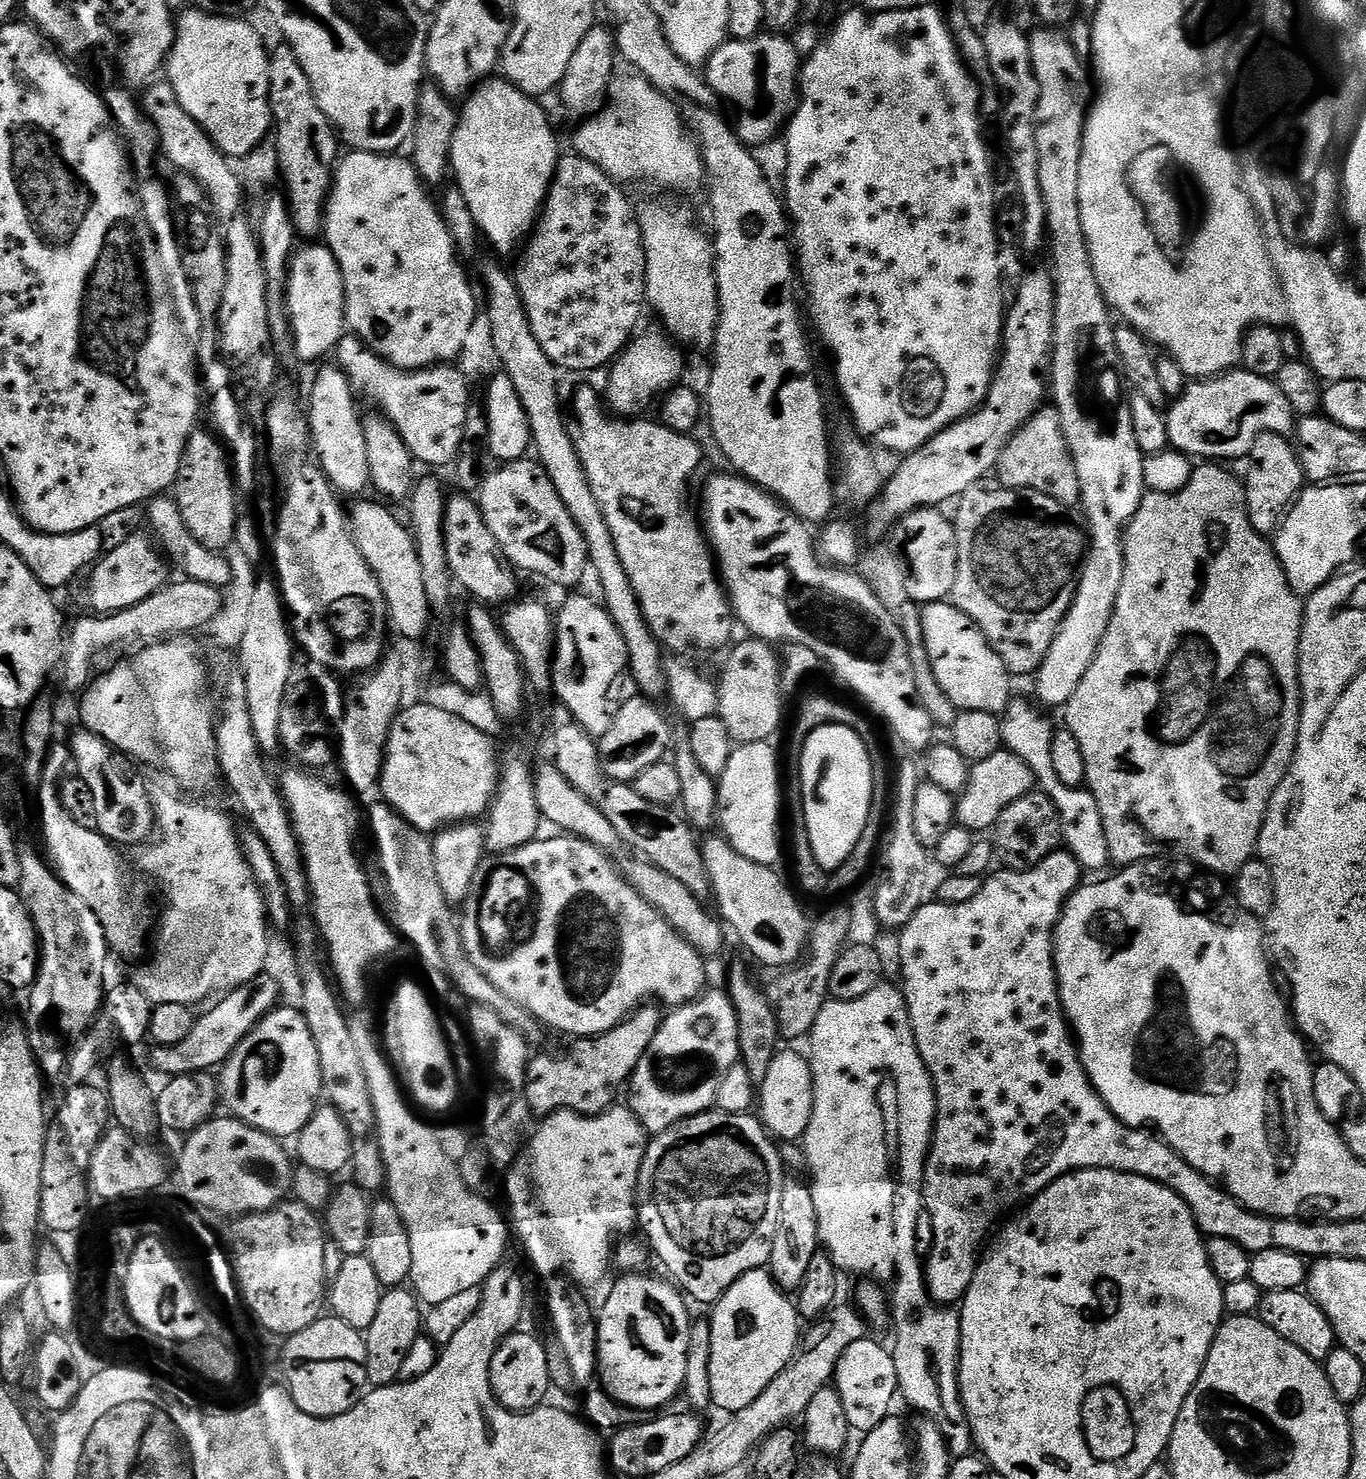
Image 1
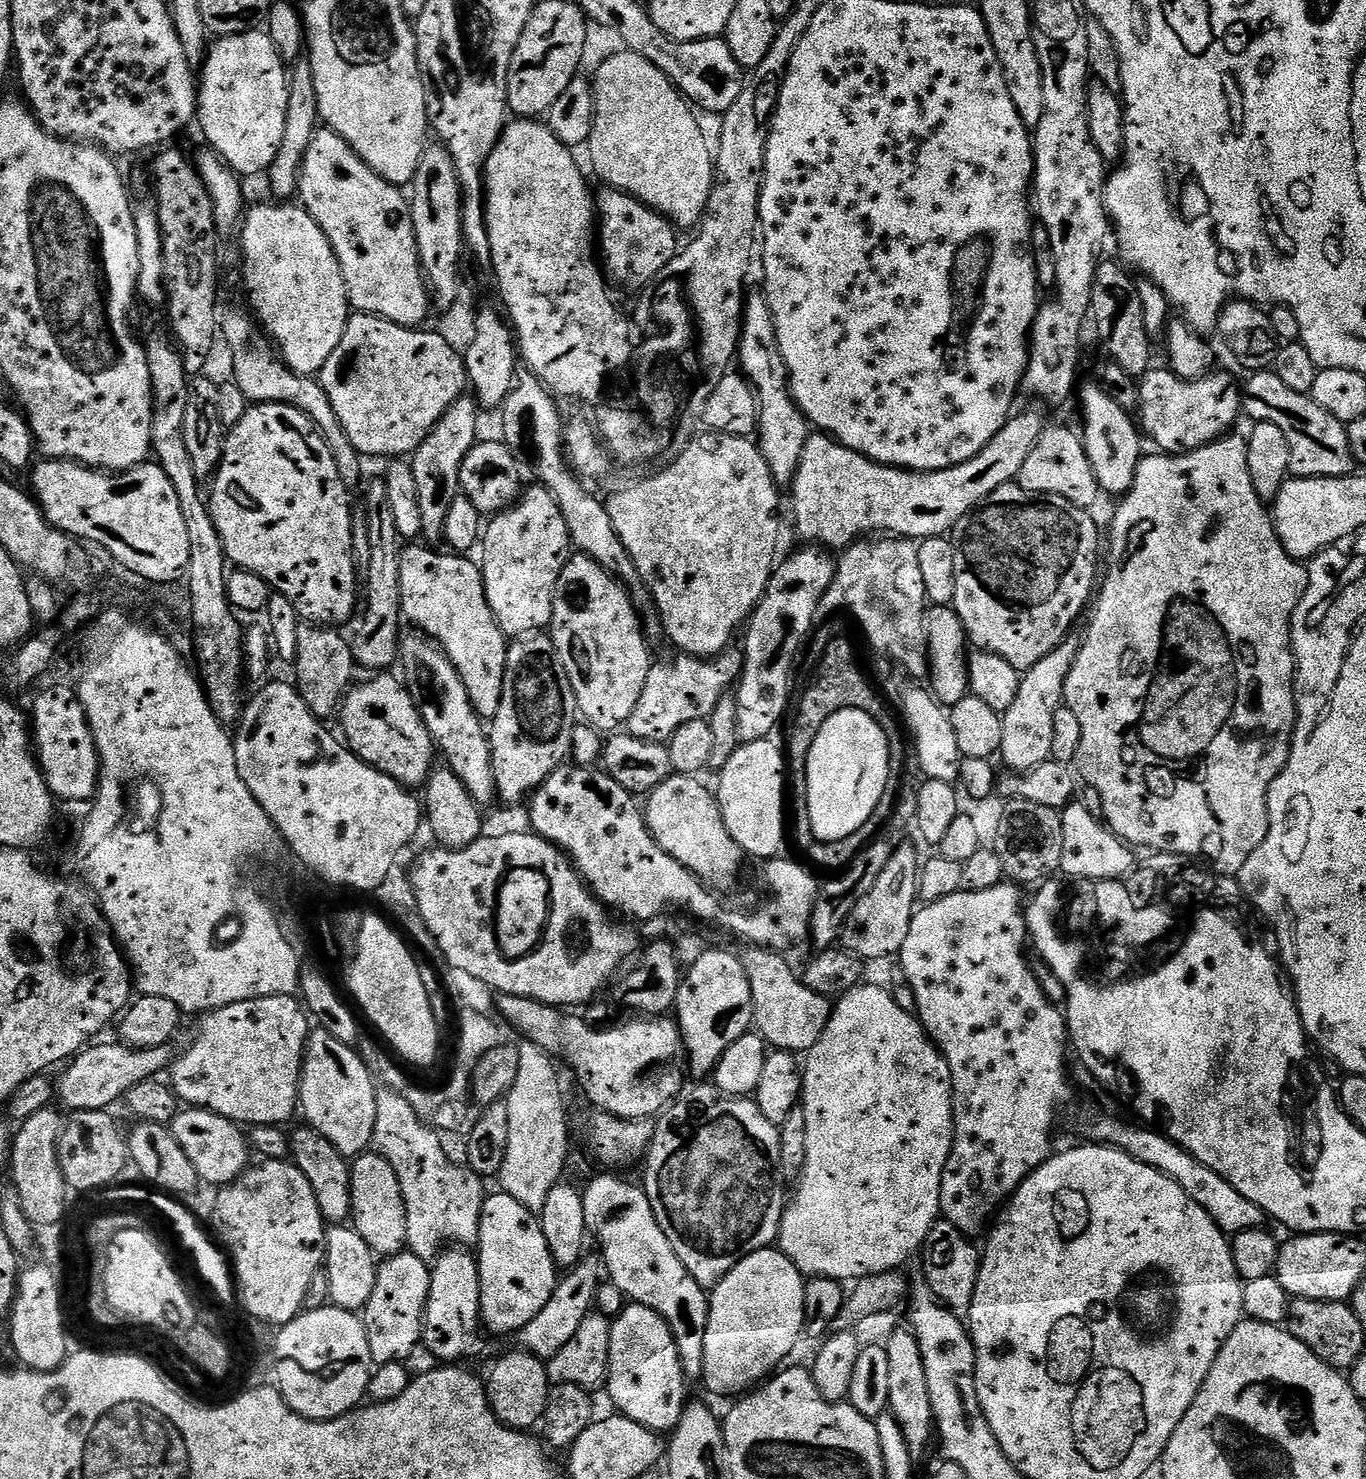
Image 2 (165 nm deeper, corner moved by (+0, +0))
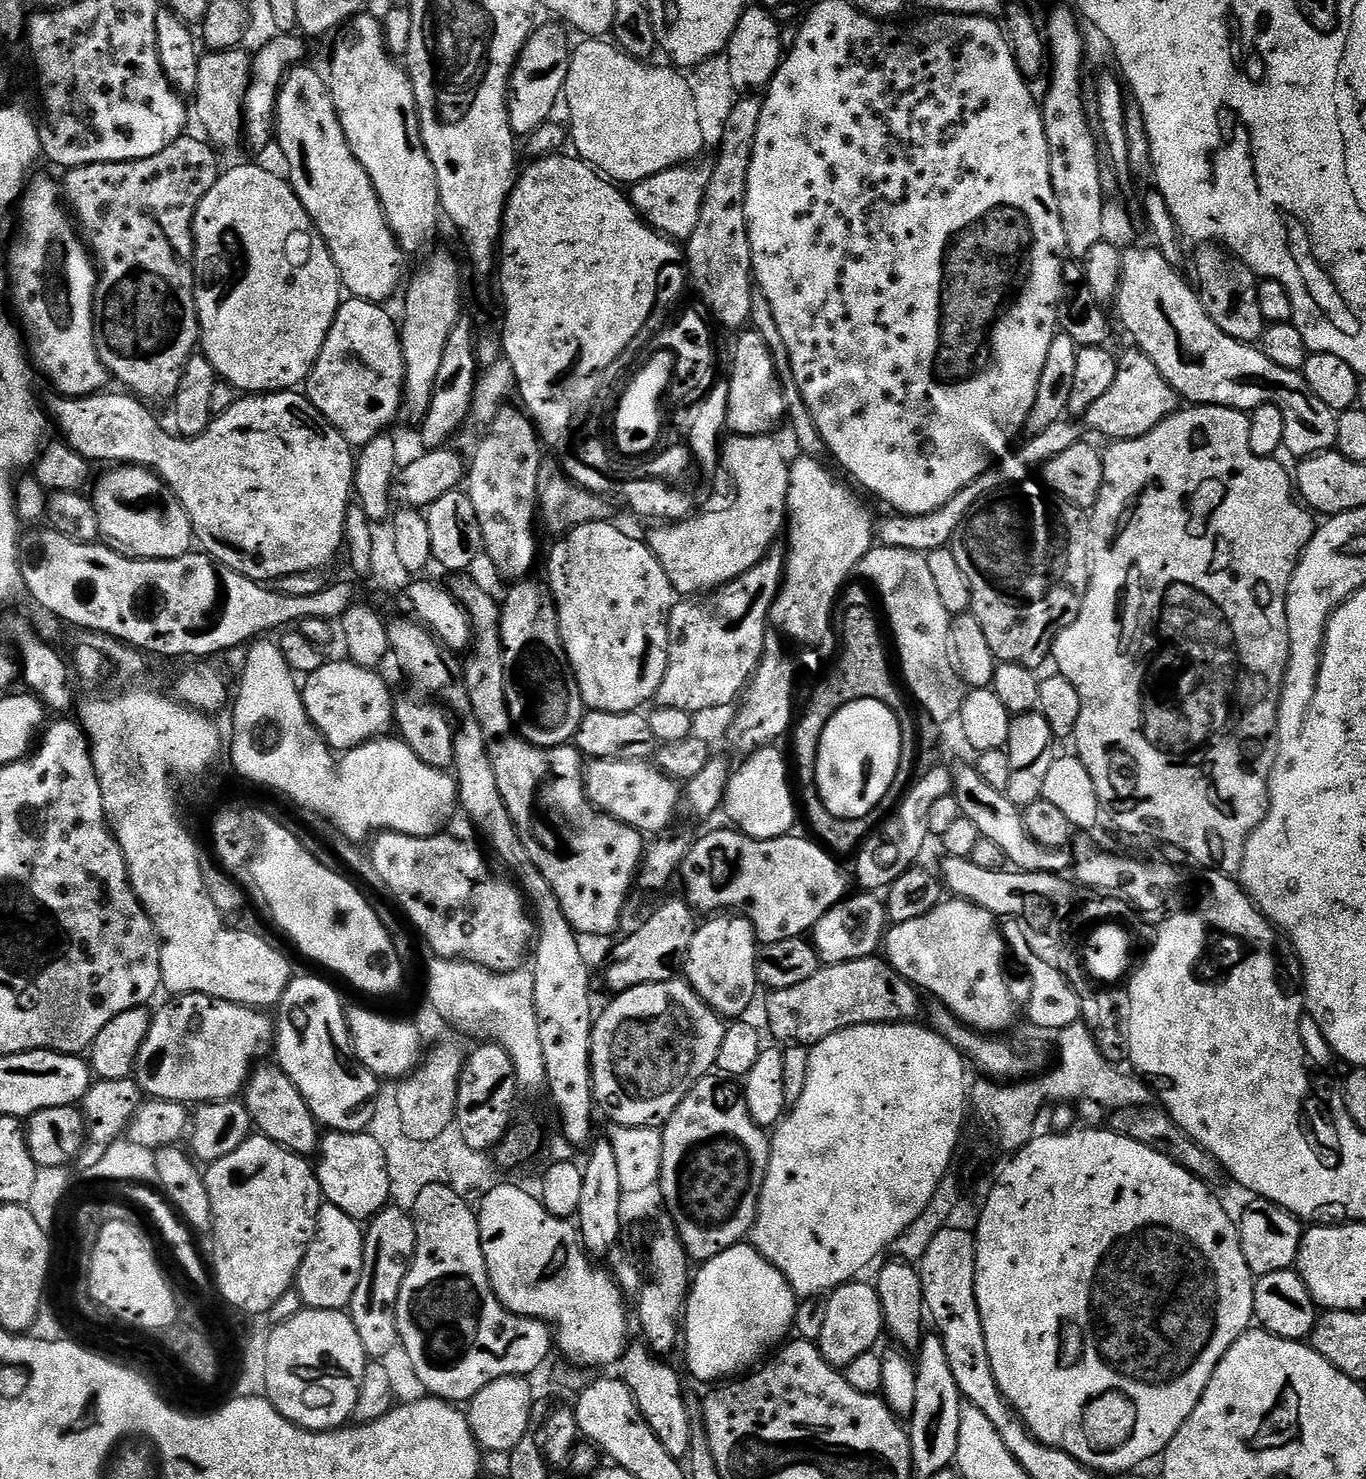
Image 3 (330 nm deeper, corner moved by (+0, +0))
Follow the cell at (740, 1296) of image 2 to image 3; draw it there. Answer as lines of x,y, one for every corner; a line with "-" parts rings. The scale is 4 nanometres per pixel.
748,1242
722,1250
722,1254
703,1261
699,1268
700,1273
697,1271
691,1281
683,1311
682,1348
688,1359
689,1374
707,1386
716,1386
755,1369
785,1339
783,1336
793,1331
798,1297
784,1275

